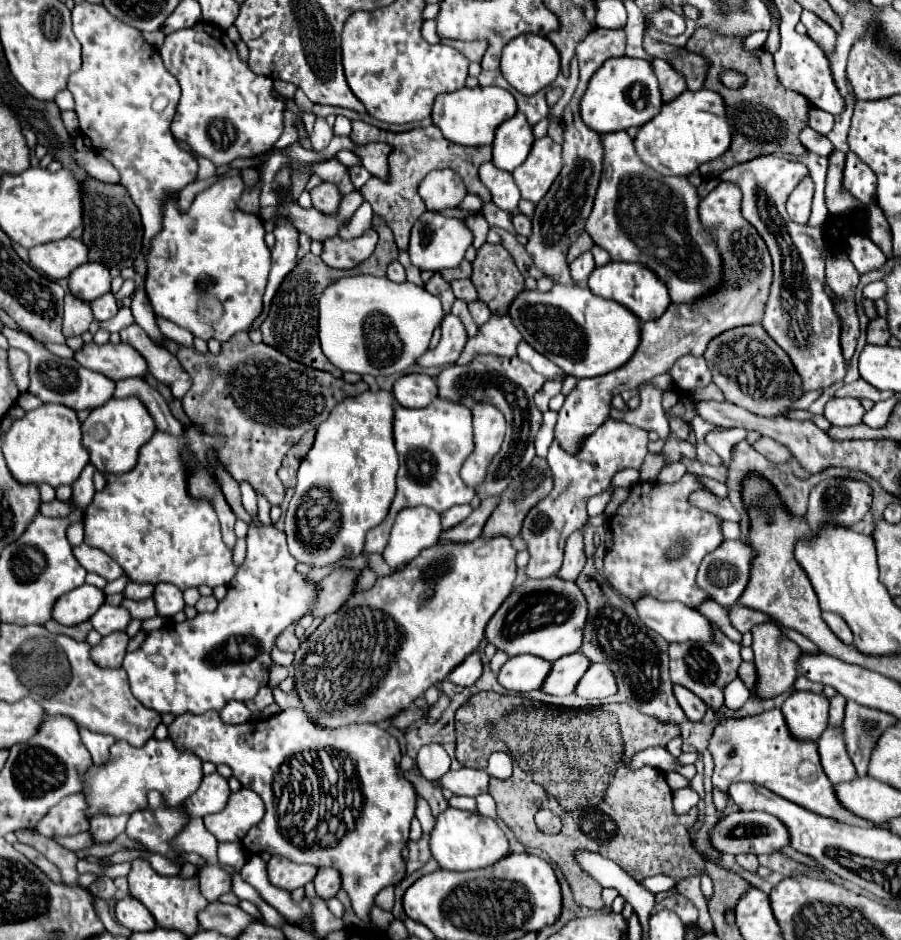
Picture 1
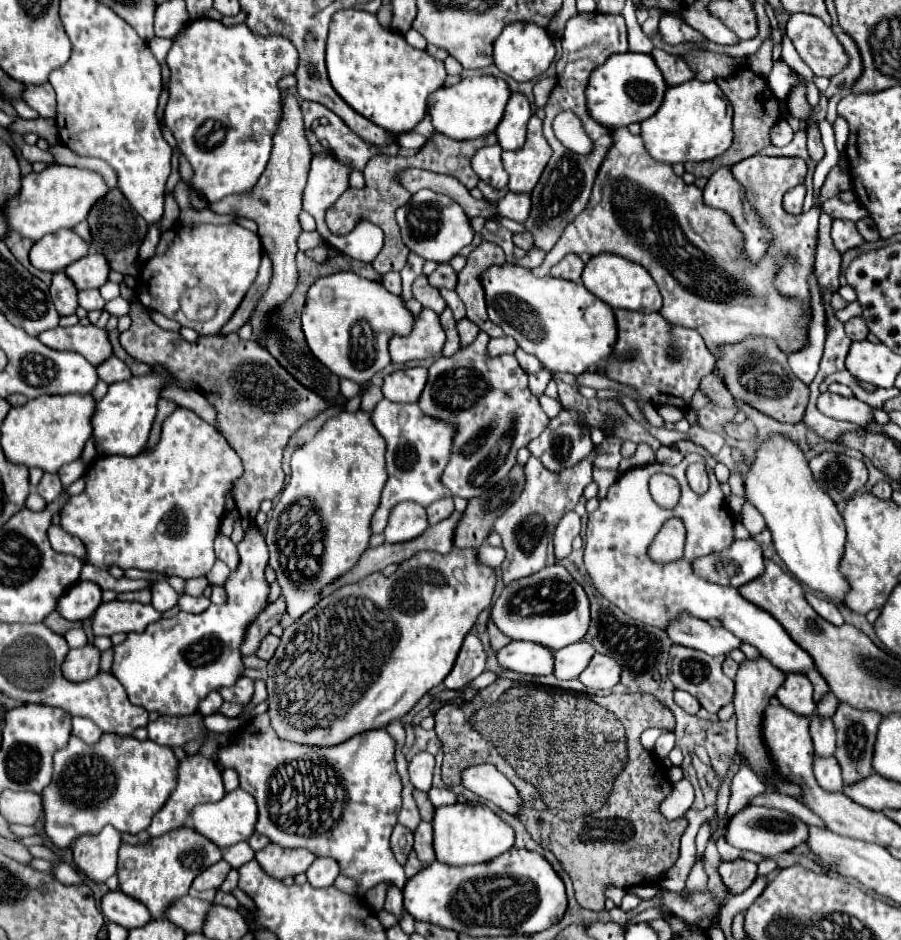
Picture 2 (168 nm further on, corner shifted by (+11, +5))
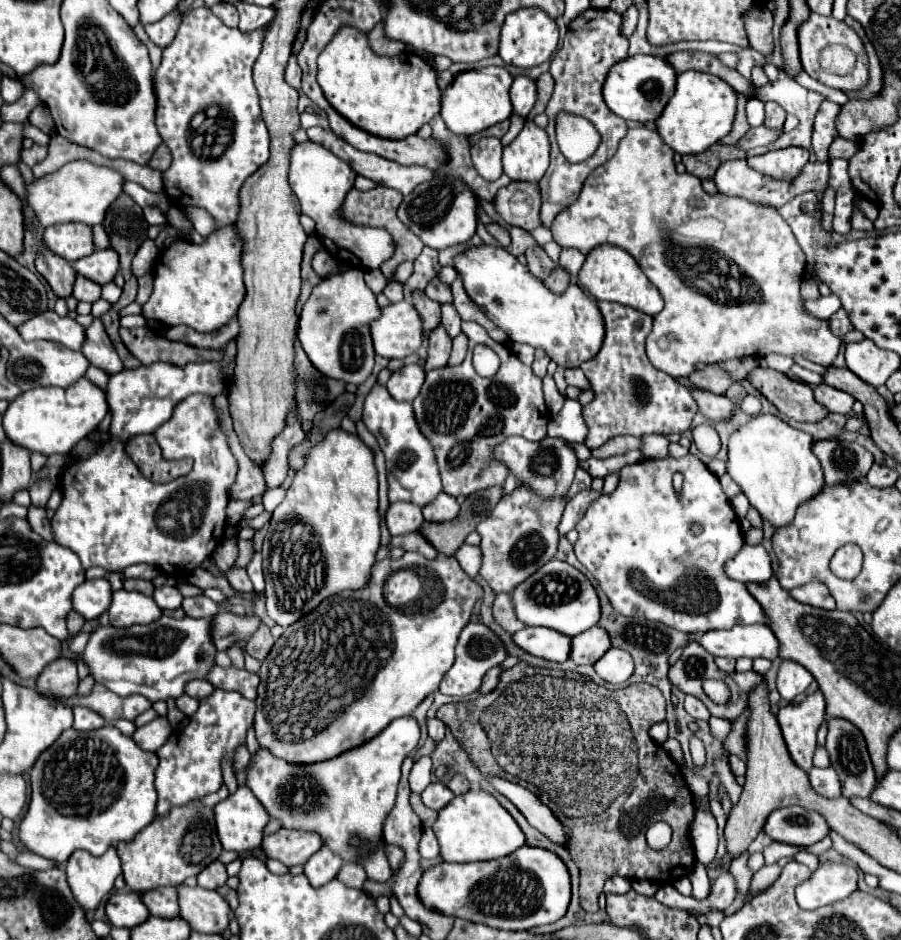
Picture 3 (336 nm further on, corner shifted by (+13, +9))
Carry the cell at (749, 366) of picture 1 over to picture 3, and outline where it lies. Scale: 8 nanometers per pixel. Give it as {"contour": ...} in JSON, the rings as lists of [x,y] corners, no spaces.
{"contour":[[[756,367],[748,373],[746,381],[756,387],[780,413],[794,421],[816,423],[828,415],[828,411],[816,403],[812,387],[808,383],[790,379],[786,373]]]}

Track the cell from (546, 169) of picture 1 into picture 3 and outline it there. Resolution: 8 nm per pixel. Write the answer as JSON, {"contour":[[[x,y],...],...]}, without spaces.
{"contour":[[[526,119],[518,137],[504,147],[504,173],[512,181],[538,183],[548,169],[548,157],[550,141],[546,131]]]}

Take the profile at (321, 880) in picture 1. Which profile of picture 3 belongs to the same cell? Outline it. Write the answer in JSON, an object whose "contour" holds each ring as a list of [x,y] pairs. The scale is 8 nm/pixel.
{"contour":[[[322,847],[318,853],[314,853],[314,857],[310,857],[310,861],[306,861],[304,873],[312,887],[322,887],[338,875],[342,863],[344,861],[338,855],[334,855],[328,847]]]}

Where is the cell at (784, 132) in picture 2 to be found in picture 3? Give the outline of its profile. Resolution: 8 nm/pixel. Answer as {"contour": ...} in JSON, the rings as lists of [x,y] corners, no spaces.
{"contour":[[[758,125],[758,127],[752,127],[752,129],[738,141],[738,147],[742,147],[742,149],[752,149],[752,147],[758,147],[758,145],[770,145],[770,143],[774,143],[778,137],[780,137],[780,131],[770,129],[770,127],[766,127],[766,125]]]}

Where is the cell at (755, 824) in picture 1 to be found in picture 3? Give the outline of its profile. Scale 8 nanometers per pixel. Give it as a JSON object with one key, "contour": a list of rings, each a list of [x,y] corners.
{"contour":[[[782,807],[770,813],[762,833],[778,843],[810,847],[828,835],[828,823],[822,821],[822,815],[816,811],[804,807]]]}

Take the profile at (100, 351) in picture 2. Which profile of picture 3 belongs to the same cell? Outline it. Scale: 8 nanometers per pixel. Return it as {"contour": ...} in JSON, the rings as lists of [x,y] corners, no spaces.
{"contour":[[[54,311],[42,313],[22,323],[18,331],[22,337],[26,337],[26,341],[36,341],[36,339],[56,341],[74,351],[82,349],[82,339],[86,335],[86,329],[78,321],[70,317],[58,317]]]}

